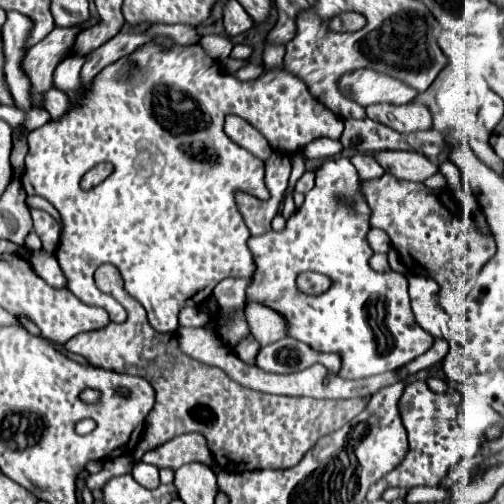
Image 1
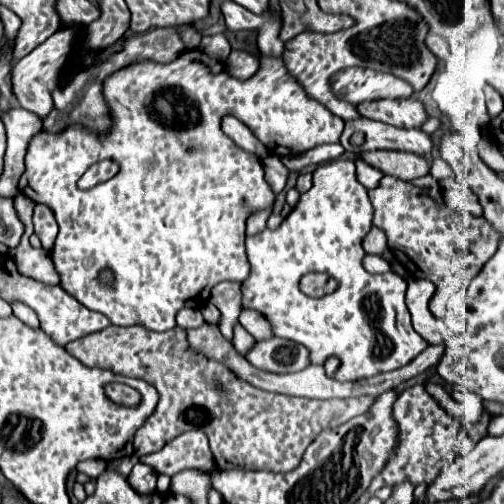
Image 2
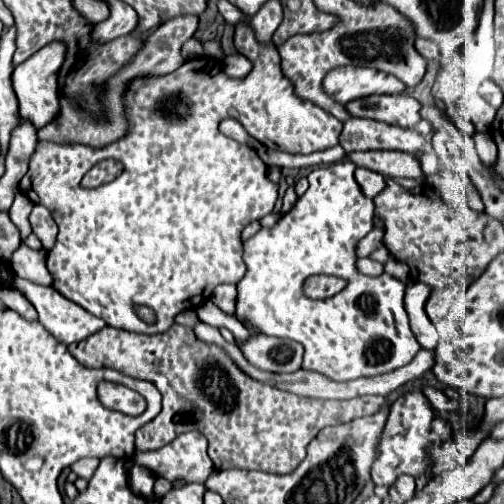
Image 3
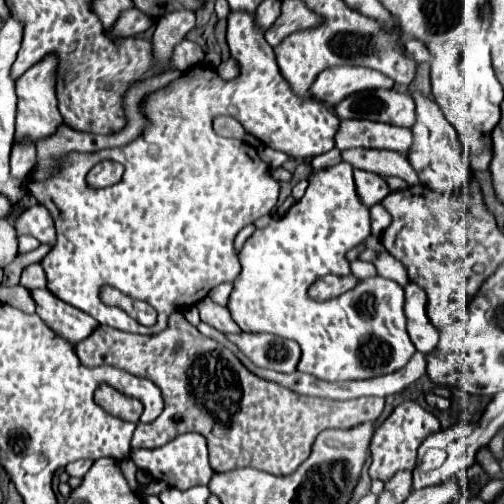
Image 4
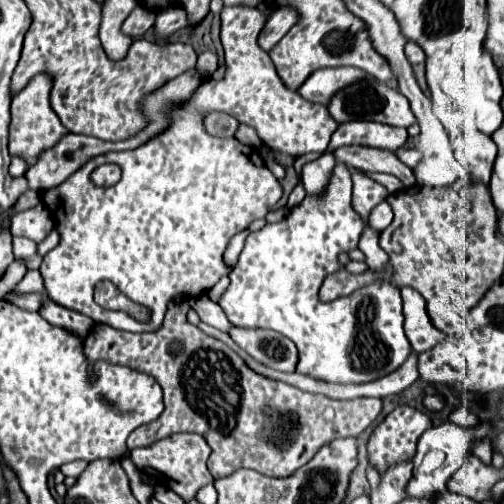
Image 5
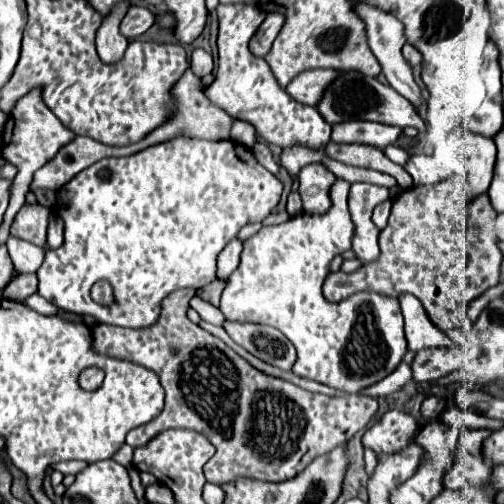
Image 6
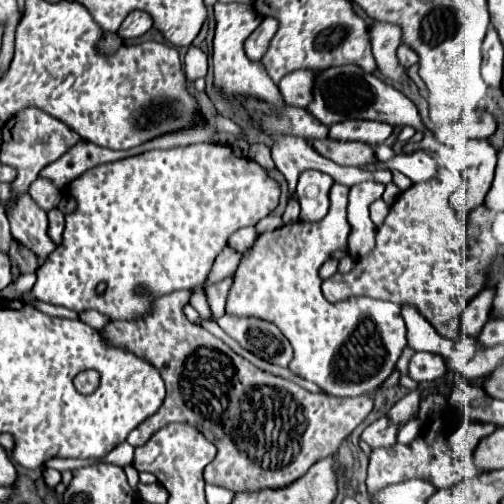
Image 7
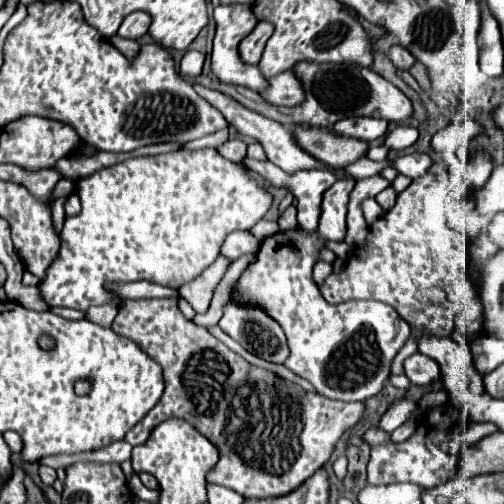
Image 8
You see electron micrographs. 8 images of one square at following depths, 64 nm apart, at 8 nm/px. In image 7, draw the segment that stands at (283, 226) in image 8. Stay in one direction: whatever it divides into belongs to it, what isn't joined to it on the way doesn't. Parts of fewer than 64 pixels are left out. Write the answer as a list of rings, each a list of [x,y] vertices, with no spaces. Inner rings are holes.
[[[292,196],[292,198],[288,200],[288,206],[286,206],[286,212],[284,212],[282,220],[284,220],[284,224],[290,224],[290,222],[298,220],[298,216],[300,216],[300,204],[298,204],[298,200]]]

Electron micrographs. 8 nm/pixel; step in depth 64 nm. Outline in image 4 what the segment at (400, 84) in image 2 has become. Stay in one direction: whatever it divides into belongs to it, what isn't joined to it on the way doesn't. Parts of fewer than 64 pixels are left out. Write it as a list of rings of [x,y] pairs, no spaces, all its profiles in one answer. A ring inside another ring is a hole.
[[[336,66],[320,72],[316,78],[316,88],[312,94],[328,104],[340,104],[340,100],[364,92],[364,90],[378,90],[378,88],[394,88],[394,80],[372,70],[372,68],[352,68],[352,66]]]

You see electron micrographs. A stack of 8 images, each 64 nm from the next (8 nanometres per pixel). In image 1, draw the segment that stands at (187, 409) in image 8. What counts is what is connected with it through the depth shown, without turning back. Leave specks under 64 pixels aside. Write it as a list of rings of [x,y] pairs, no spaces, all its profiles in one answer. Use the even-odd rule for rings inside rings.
[[[102,264],[96,270],[94,280],[104,294],[116,298],[126,308],[128,318],[122,324],[110,322],[100,330],[80,332],[70,338],[64,348],[84,356],[92,366],[138,374],[146,378],[156,390],[156,404],[146,418],[146,428],[134,450],[136,458],[178,434],[200,432],[208,440],[214,462],[222,470],[246,472],[262,468],[290,468],[298,464],[322,436],[342,428],[366,406],[366,402],[360,398],[316,400],[272,396],[248,390],[230,380],[220,368],[184,356],[176,344],[176,334],[156,332],[148,324],[142,304],[124,290],[122,276],[116,266]]]

